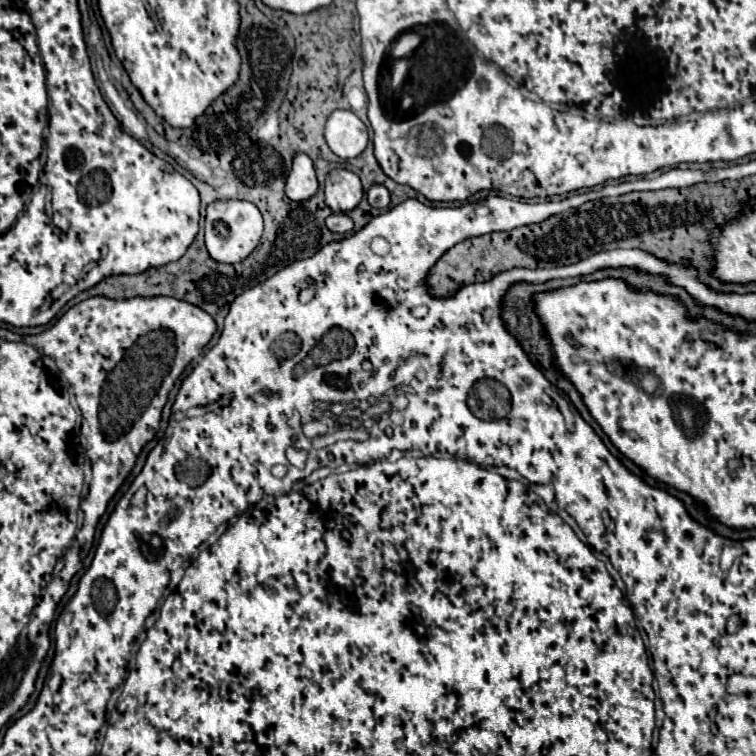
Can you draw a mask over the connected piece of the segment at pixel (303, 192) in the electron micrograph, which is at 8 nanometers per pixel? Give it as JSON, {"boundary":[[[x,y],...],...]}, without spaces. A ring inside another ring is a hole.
{"boundary":[[[296,153],[292,161],[292,171],[286,177],[286,195],[292,201],[306,201],[318,189],[316,171],[312,159],[306,153]]]}

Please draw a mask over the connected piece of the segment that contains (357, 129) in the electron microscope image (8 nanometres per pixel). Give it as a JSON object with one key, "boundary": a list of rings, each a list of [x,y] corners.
{"boundary":[[[336,109],[328,117],[324,137],[332,153],[336,153],[340,159],[358,157],[368,143],[366,125],[352,111],[344,109]]]}

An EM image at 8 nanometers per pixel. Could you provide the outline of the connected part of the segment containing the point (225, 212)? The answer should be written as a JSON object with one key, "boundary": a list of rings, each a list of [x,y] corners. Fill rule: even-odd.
{"boundary":[[[214,201],[206,207],[206,249],[214,261],[240,263],[244,261],[262,237],[262,215],[250,201]]]}

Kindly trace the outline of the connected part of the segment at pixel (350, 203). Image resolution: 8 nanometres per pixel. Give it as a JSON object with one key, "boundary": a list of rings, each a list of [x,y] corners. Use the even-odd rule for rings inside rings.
{"boundary":[[[332,169],[326,177],[326,205],[334,211],[334,213],[346,213],[346,211],[352,211],[364,191],[362,191],[362,183],[358,179],[356,173],[348,171],[348,169]]]}

